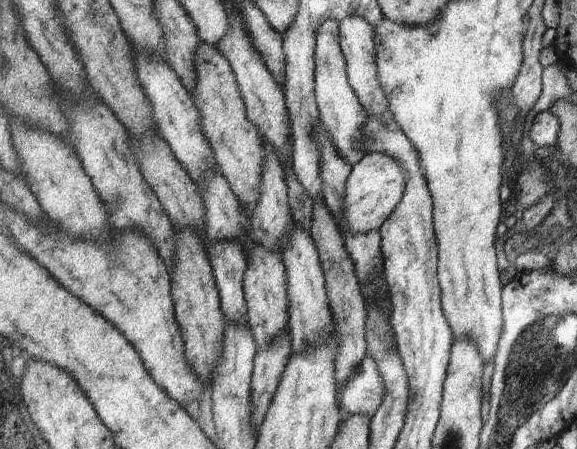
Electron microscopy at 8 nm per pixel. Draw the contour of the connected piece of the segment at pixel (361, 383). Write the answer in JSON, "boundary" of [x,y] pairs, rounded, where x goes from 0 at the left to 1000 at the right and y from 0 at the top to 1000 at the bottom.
{"boundary":[[[640,788],[622,824],[600,855],[591,904],[610,924],[645,929],[669,880],[669,855],[653,815],[653,804]]]}

